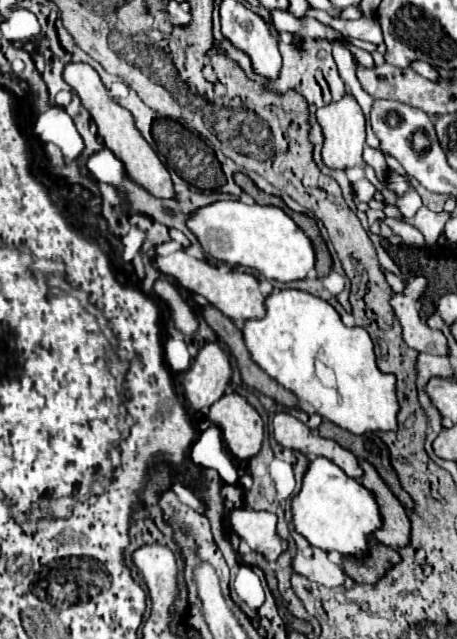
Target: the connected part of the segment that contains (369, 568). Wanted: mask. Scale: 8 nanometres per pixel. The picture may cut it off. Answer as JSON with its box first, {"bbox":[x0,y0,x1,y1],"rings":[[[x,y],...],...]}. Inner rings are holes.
{"bbox":[344,538,400,584],"rings":[[[372,538],[370,554],[364,560],[350,558],[350,562],[344,562],[344,570],[352,580],[360,584],[376,584],[386,574],[386,568],[392,568],[398,564],[398,560],[400,556],[394,548],[388,548]]]}

